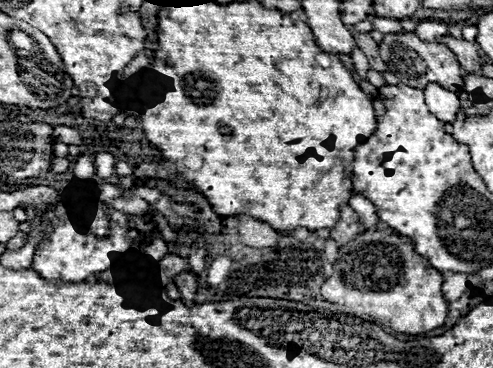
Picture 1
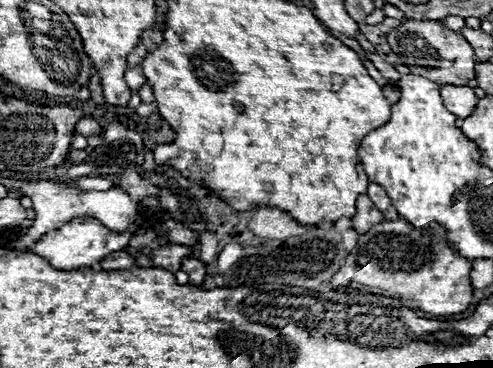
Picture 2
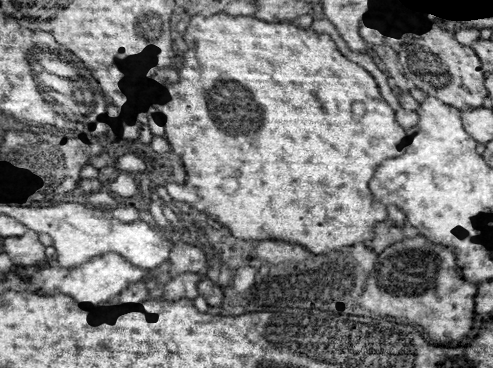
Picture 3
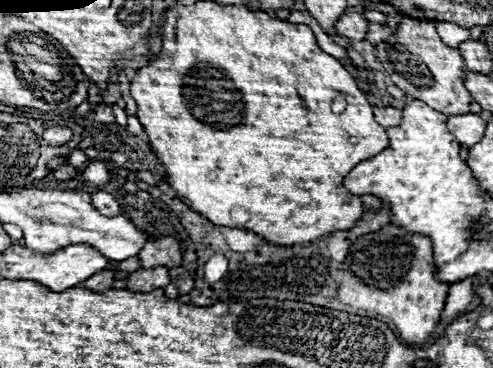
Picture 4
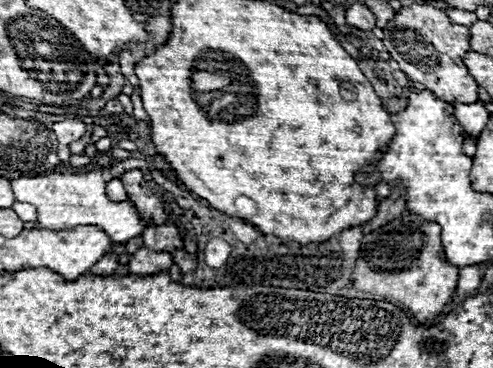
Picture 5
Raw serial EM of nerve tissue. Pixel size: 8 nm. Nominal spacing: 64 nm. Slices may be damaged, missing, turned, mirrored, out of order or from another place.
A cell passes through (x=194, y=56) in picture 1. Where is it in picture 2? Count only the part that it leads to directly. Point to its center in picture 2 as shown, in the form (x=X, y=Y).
(x=292, y=136)

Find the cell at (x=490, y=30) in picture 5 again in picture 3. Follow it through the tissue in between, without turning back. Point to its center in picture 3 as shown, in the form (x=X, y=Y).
(x=492, y=57)

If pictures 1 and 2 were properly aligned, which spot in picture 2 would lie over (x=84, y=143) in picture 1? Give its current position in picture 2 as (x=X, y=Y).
(x=101, y=132)

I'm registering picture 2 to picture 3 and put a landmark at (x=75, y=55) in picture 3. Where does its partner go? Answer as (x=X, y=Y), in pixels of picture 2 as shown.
(x=65, y=9)

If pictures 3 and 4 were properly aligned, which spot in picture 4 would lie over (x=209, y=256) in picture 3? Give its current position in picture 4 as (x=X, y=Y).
(x=186, y=246)

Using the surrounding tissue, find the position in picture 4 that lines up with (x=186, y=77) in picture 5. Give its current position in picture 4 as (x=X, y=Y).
(x=178, y=87)

